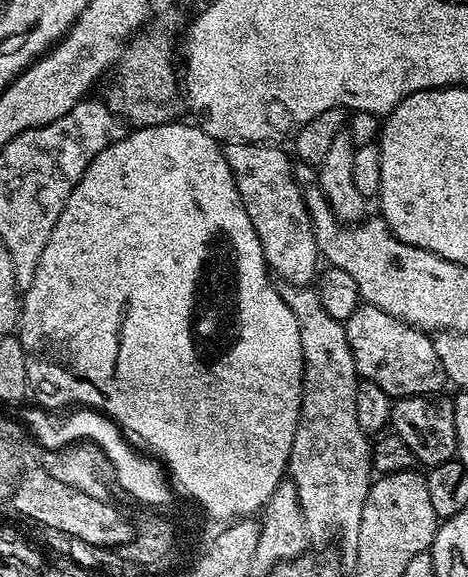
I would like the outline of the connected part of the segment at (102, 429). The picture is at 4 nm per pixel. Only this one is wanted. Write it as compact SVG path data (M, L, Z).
M30 405L31 407L27 408L22 415L19 415L22 424L28 429L28 432L38 441L38 444L45 449L59 449L66 445L71 445L72 443L76 443L79 441L84 441L89 437L95 437L101 445L103 445L104 449L107 449L108 458L111 460L111 467L113 471L115 471L116 475L116 486L121 490L121 488L135 500L145 503L147 505L155 505L157 509L163 509L159 507L167 507L169 506L175 499L173 493L175 494L174 488L170 483L168 474L164 469L164 466L152 456L144 455L145 457L141 457L131 446L129 446L130 440L124 435L122 428L119 427L114 420L108 418L102 412L98 412L92 408L78 408L72 410L63 421L56 419L56 414L53 414L50 410L46 408L42 408L38 405Z

